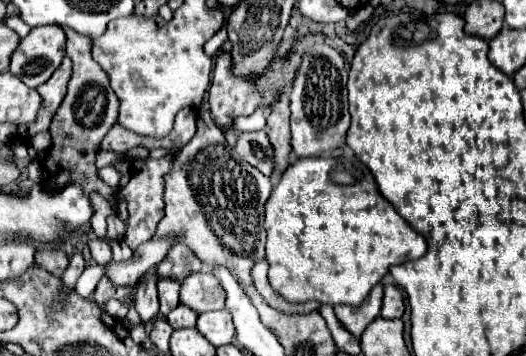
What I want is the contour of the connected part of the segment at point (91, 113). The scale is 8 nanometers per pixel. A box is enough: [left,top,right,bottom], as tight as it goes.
[41,28,119,200]

